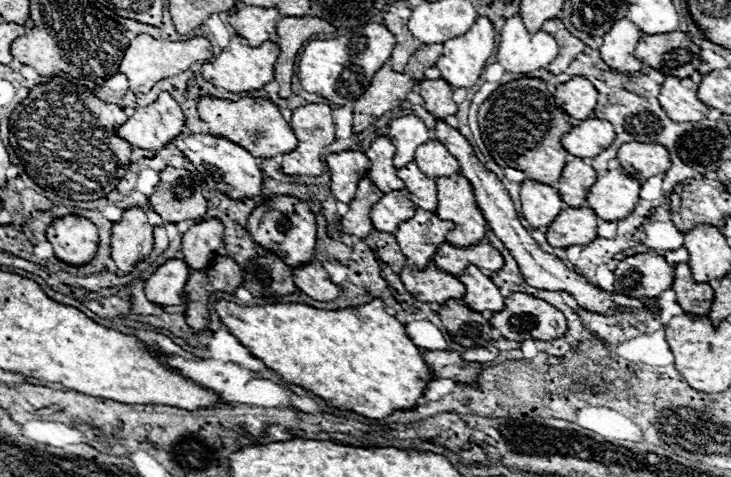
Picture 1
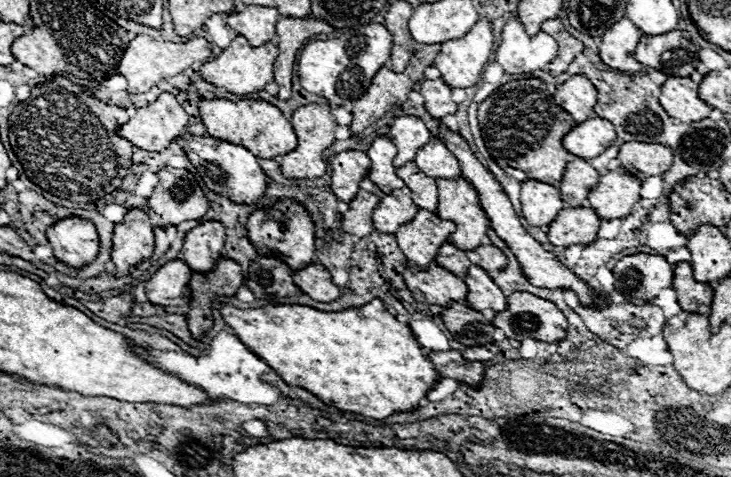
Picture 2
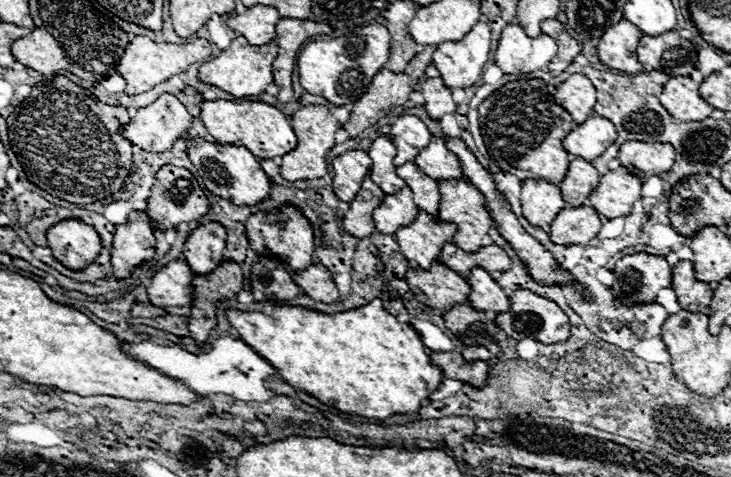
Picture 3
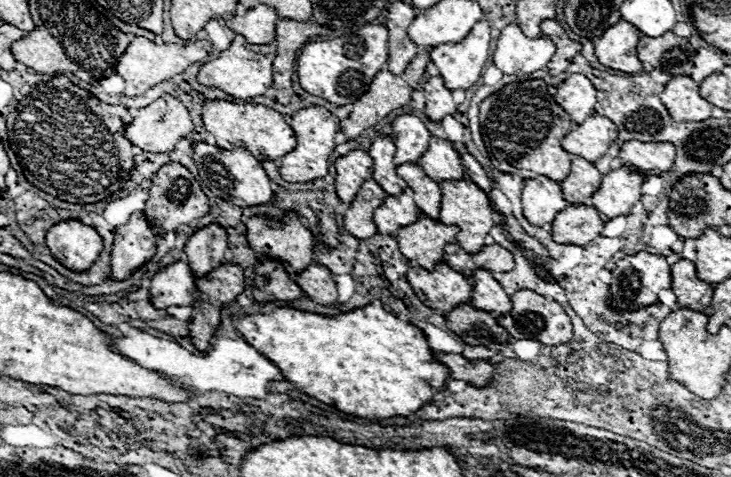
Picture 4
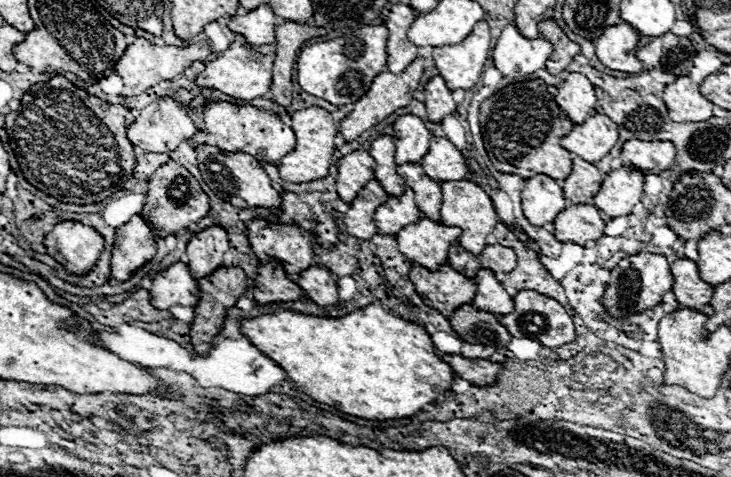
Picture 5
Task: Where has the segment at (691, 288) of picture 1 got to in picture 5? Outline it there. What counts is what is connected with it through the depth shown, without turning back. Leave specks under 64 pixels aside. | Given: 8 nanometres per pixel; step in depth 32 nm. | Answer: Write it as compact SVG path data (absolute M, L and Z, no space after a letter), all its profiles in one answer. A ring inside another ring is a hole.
M678 258L670 266L670 270L672 270L672 278L674 278L672 292L676 294L678 302L688 308L694 308L698 312L704 312L706 316L712 314L714 310L710 306L710 300L712 300L714 288L708 282L700 280L696 262L692 262L688 258Z

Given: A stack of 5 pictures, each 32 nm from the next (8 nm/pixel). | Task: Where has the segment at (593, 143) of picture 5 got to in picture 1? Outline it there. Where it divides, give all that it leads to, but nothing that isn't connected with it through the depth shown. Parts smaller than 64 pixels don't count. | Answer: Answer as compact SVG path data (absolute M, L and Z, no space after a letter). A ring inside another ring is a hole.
M588 118L574 126L568 134L562 136L562 146L578 158L598 156L614 142L614 128L610 122L602 122L598 118Z

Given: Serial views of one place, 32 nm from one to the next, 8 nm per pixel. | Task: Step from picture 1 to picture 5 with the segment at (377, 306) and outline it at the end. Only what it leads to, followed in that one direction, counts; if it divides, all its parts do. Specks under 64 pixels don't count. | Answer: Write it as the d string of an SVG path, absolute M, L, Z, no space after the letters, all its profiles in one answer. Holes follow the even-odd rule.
M380 300L340 318L278 310L274 314L242 318L240 330L258 350L272 358L304 394L318 402L336 406L344 414L366 420L396 420L412 416L422 410L424 404L432 404L438 394L448 392L456 380L452 368L448 368L448 364L436 354L428 332L418 324L388 314Z

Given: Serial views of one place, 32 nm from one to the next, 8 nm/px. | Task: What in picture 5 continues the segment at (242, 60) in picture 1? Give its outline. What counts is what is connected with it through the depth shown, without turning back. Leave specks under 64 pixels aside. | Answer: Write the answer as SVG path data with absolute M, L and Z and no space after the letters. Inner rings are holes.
M238 34L226 52L222 52L216 60L206 64L204 72L196 76L196 84L200 84L202 88L220 90L238 100L254 100L264 96L272 84L272 62L274 62L274 54L256 52L244 40L244 36Z

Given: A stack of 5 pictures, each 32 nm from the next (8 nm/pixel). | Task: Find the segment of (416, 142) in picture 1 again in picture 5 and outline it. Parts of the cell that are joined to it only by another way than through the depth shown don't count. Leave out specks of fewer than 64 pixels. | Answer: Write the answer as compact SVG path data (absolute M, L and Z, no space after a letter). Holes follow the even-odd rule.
M414 114L398 116L394 122L394 144L396 144L396 164L420 162L430 148L432 134L424 122Z

